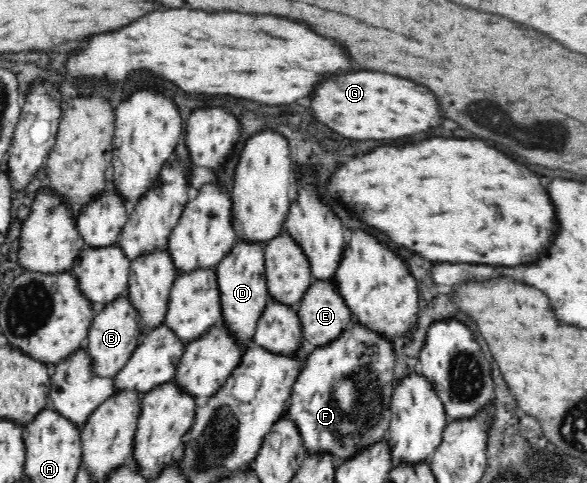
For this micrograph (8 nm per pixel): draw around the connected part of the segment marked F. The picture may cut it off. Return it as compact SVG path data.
M359 324L354 325L352 332L345 331L333 344L316 347L306 357L303 364L300 364L299 374L292 386L285 416L299 430L307 455L327 456L331 463L340 465L362 455L366 449L383 443L389 431L394 392L399 381L395 378L394 359L394 350L387 341L364 331Z

